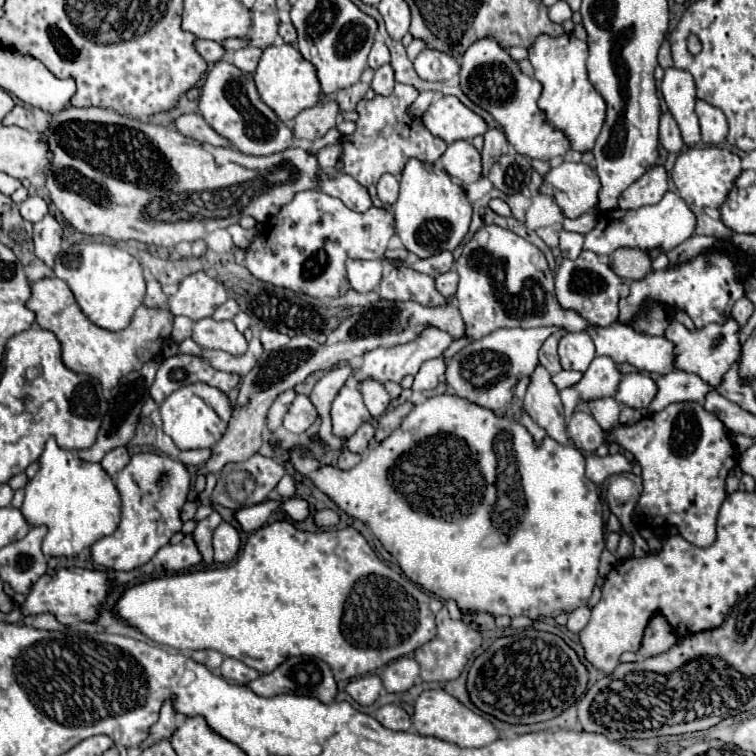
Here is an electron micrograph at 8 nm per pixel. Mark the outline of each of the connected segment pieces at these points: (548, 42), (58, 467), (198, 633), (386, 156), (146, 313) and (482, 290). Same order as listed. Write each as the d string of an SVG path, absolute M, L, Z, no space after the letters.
M563 33L559 37L539 35L535 43L527 49L529 61L535 69L535 79L543 83L543 95L539 107L547 113L547 119L561 131L567 133L573 151L593 149L597 135L605 123L605 99L589 83L587 75L587 57L589 47L585 41L579 41L573 33Z
M53 439L47 441L39 463L41 463L41 467L39 467L37 475L25 485L25 501L23 501L21 513L29 525L45 525L49 529L43 539L45 555L75 557L85 547L91 547L95 541L111 535L117 529L119 517L121 517L121 499L119 499L119 493L117 493L111 477L107 477L107 473L103 473L101 465L87 465L87 461L79 461L79 457L75 457L73 451L61 449Z
M275 521L269 523L261 529L257 529L245 543L241 555L223 567L213 567L213 569L203 569L203 571L193 571L193 573L177 573L177 575L165 575L165 577L157 577L157 579L149 579L145 583L137 583L133 587L127 587L123 591L123 595L115 601L111 613L121 619L123 623L127 623L129 627L137 629L139 633L143 633L147 639L151 639L153 643L159 645L167 645L173 649L215 649L219 651L223 657L233 657L243 661L245 665L251 665L253 669L257 669L259 673L271 673L279 663L283 663L287 657L293 655L311 655L311 657L319 657L323 661L327 661L327 665L331 665L331 671L335 675L337 681L349 681L351 677L359 677L365 673L371 673L383 665L387 665L393 659L411 655L419 645L425 645L427 641L431 641L431 637L435 637L437 627L435 627L435 615L429 611L429 595L413 585L407 577L403 577L401 573L393 571L391 567L387 567L377 555L375 551L369 547L369 543L365 541L365 537L355 531L353 527L345 527L345 529L333 529L333 531L301 531L297 527L293 527L293 523L289 521Z
M397 83L389 97L375 95L371 101L357 103L357 129L355 133L343 137L335 145L327 145L319 151L319 167L321 169L337 169L351 175L363 187L375 185L381 175L391 173L399 175L407 159L415 157L423 163L435 163L447 149L447 143L423 125L423 119L411 115L411 105L417 99L419 91L413 85Z
M59 277L31 281L31 297L25 307L35 313L35 321L41 329L55 333L63 349L63 363L71 371L87 373L99 379L103 389L113 389L123 375L131 373L131 369L139 369L139 365L147 363L151 357L155 359L161 353L163 343L167 343L171 337L173 315L169 311L149 309L145 305L135 311L131 325L119 333L97 327L83 315L69 285Z
M485 225L479 229L469 243L465 243L461 257L457 259L459 289L457 305L465 321L465 337L453 341L443 353L443 359L449 361L461 347L467 343L485 337L487 333L499 327L559 327L561 333L587 331L591 323L575 313L573 309L563 309L557 303L553 273L545 269L545 255L529 241L517 237L515 233L501 229L497 225Z

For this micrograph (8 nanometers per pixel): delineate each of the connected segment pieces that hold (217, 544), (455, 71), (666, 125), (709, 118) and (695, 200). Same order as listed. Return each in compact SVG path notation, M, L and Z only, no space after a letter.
M221 523L213 533L213 549L215 549L215 563L229 563L235 559L239 551L241 539L233 525Z
M425 49L425 53L419 53L413 65L417 75L425 81L447 81L457 77L461 71L461 65L453 55L435 49Z
M663 113L661 115L661 125L659 125L659 141L667 151L679 153L683 149L683 139L679 133L679 127L675 123L675 119L671 117L671 113Z
M697 99L695 113L701 123L701 135L705 145L719 145L727 137L727 119L721 113L721 109L709 105L707 101Z
M691 147L677 157L673 171L671 171L671 179L681 199L687 205L719 207L725 201L739 173L741 173L741 159L737 153L723 149L723 147Z

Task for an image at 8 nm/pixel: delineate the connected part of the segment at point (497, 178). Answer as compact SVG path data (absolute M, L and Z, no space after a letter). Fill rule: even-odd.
M507 153L493 163L487 177L499 191L511 195L511 193L519 193L523 187L529 185L531 171L533 169L523 155Z

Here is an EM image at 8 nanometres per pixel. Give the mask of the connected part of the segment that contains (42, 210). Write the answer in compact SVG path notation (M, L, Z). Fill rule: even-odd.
M27 197L27 199L21 203L21 217L23 217L25 221L37 223L37 221L41 221L45 215L47 215L47 203L45 203L41 197Z

